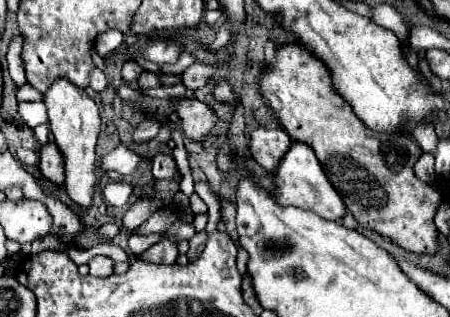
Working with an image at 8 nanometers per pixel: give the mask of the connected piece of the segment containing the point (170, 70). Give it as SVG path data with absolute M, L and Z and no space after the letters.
M183 52L181 58L177 60L177 64L171 64L171 66L161 66L161 72L163 74L175 74L175 72L183 72L187 70L189 66L197 64L197 58L191 54L191 52Z

